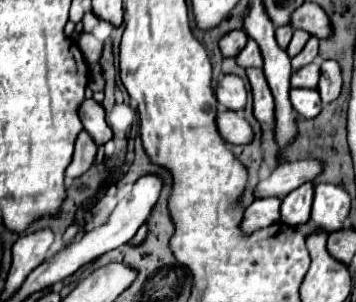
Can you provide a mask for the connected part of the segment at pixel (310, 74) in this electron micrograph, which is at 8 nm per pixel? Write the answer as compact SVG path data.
M311 62L291 74L293 88L317 88L319 82L319 62Z

